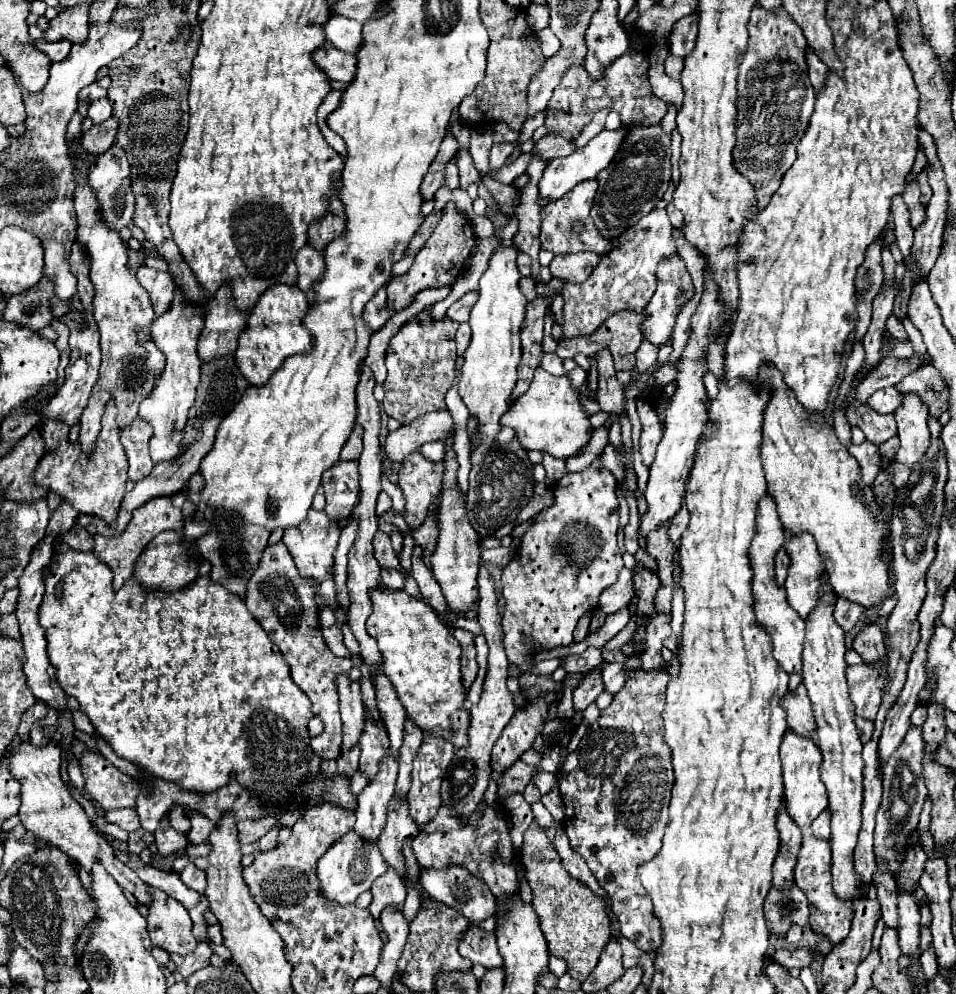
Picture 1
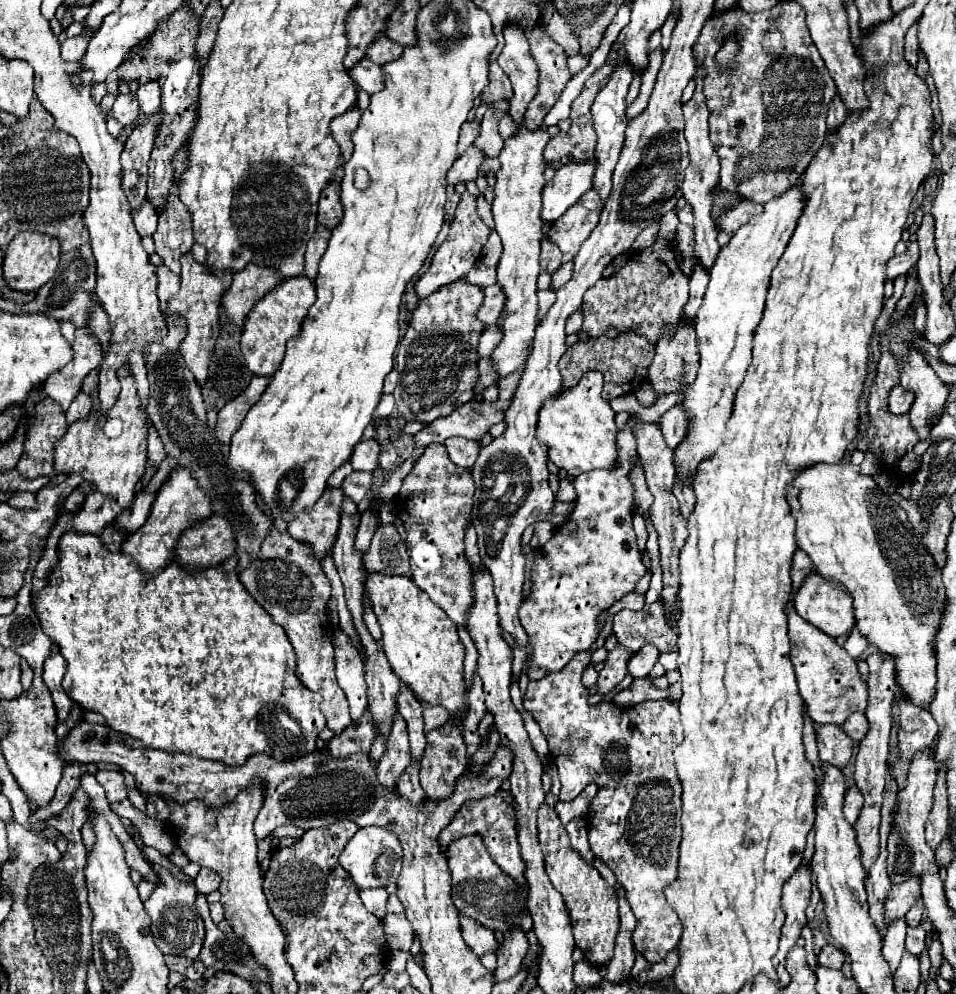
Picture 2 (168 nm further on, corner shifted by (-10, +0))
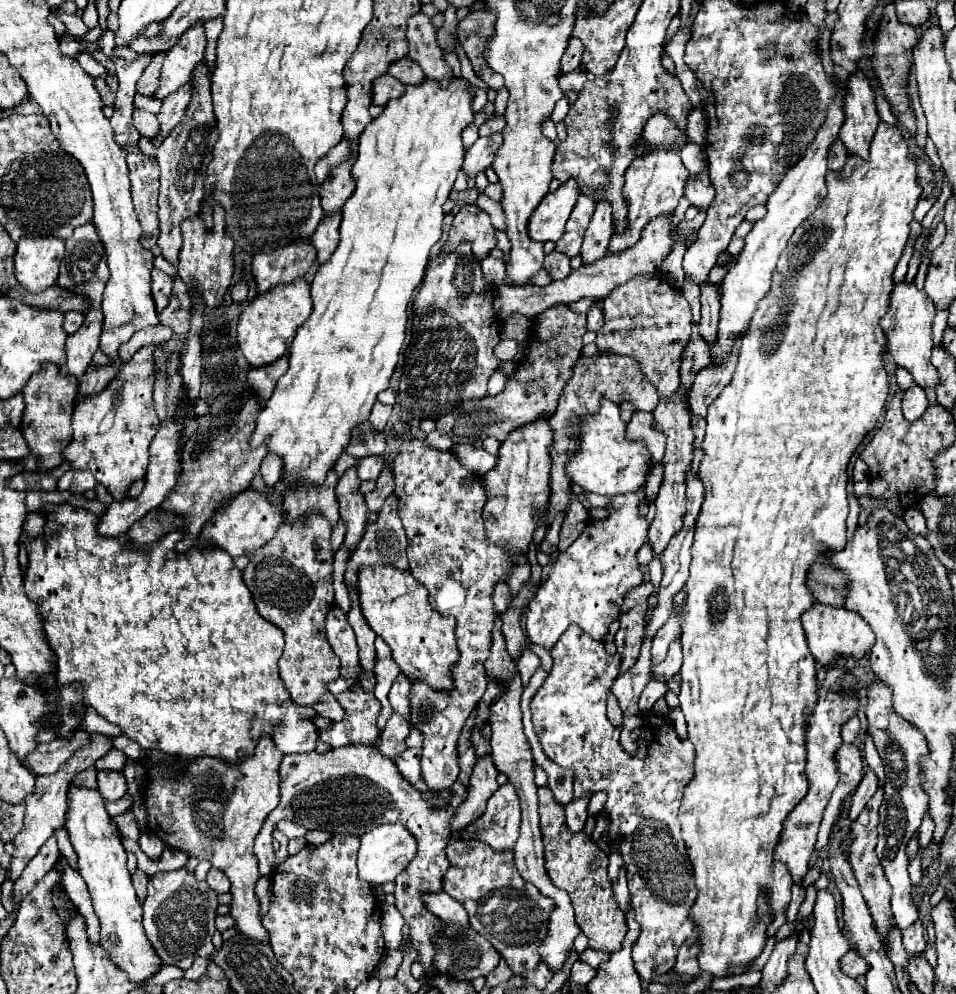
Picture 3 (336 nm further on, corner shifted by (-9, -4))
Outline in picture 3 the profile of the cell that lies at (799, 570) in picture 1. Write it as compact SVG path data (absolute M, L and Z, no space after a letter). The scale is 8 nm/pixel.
M816 603L810 611L802 615L802 625L808 639L808 649L814 655L816 663L830 669L838 659L862 659L870 653L870 647L874 645L874 633L870 625L854 611L848 609L832 609L828 605Z

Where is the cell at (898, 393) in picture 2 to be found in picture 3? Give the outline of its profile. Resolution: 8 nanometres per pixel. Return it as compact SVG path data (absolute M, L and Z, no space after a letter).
M912 385L902 397L902 413L904 413L904 417L908 421L916 421L916 419L920 419L924 415L926 407L928 407L928 399L926 399L924 389L918 387L918 385Z

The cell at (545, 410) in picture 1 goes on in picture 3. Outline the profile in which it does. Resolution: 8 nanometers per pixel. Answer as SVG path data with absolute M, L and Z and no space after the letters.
M602 399L600 413L582 417L582 423L576 425L576 433L580 437L580 451L576 451L566 463L566 473L576 485L584 491L606 497L636 493L646 487L652 469L650 451L642 441L626 439L626 421L622 421L618 405Z

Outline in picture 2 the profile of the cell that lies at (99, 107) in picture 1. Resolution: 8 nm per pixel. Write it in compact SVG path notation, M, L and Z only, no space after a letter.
M117 95L111 111L113 111L113 119L119 121L121 125L133 123L137 119L137 115L139 115L137 97L133 97L133 95Z

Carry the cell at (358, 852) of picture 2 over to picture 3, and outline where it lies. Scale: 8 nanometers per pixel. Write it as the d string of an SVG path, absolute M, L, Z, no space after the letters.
M384 823L362 835L358 851L358 875L372 885L382 885L386 881L394 881L396 875L400 875L414 857L416 857L414 835L404 825Z

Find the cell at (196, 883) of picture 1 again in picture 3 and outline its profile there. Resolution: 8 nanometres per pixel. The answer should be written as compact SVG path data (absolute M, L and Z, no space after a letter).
M210 869L208 877L206 877L208 885L216 891L216 893L228 893L230 891L230 879L220 871L220 869Z

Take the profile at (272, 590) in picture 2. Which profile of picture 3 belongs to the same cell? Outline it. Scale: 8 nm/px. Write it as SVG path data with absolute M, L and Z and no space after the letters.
M310 513L310 517L306 517L306 521L298 521L298 525L284 523L274 539L254 551L248 567L242 571L242 577L252 591L258 613L284 633L286 645L282 657L278 659L278 667L292 701L314 707L316 713L330 721L342 721L346 713L326 689L326 683L340 677L340 661L330 649L324 631L326 613L334 607L334 549L330 545L330 535L330 521L318 517L318 513Z

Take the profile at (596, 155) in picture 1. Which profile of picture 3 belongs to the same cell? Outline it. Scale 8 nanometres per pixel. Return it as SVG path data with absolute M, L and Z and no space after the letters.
M566 181L556 193L548 193L528 221L528 237L540 243L558 241L564 235L564 225L578 197L580 189L574 181Z

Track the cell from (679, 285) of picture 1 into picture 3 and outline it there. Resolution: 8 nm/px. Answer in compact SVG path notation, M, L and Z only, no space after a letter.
M678 393L672 399L662 399L658 403L658 407L654 409L654 419L656 419L656 429L660 429L662 433L666 433L668 441L666 441L666 455L664 455L664 481L656 499L656 519L650 525L648 531L648 541L654 553L654 559L662 555L662 551L666 549L666 545L670 543L670 539L680 533L682 529L682 519L686 515L686 501L684 501L684 471L688 469L690 461L692 461L692 429L690 429L690 411L684 399L678 397Z

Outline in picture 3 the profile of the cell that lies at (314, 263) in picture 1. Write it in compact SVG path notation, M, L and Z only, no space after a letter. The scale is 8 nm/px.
M342 211L324 213L318 229L314 231L312 245L318 251L318 263L326 263L338 245L338 225L342 221Z

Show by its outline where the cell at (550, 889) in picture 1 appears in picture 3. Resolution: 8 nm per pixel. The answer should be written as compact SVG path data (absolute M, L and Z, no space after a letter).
M540 787L538 799L540 799L540 829L546 847L546 871L552 883L570 895L570 901L576 911L576 923L580 925L582 933L590 939L590 947L606 953L618 951L626 935L626 917L622 909L618 909L618 903L614 901L610 877L606 871L608 853L600 849L598 843L584 831L568 833L564 805L560 805L554 799L550 787Z

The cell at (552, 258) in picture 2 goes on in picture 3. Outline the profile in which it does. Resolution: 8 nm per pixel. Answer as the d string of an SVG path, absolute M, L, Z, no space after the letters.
M552 251L550 255L546 255L544 259L544 269L550 273L552 279L564 279L570 275L570 259L560 253L560 251Z

